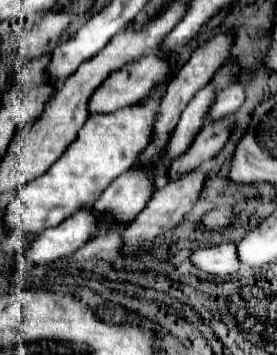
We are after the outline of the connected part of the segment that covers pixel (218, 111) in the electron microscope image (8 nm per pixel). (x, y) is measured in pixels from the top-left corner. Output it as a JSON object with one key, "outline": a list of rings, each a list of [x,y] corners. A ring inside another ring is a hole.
{"outline":[[[231,85],[227,89],[223,89],[213,107],[211,107],[211,113],[209,113],[209,121],[215,121],[215,119],[223,119],[223,117],[229,117],[233,113],[239,111],[239,107],[245,103],[245,93],[243,93],[243,85]]]}

